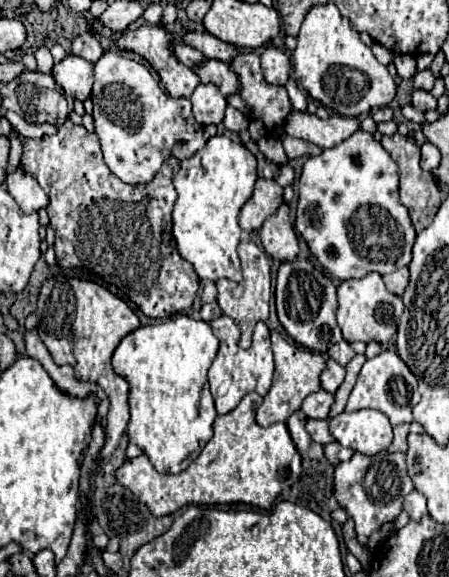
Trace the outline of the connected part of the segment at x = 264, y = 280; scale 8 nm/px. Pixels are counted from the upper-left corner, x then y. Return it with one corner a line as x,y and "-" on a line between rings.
240,241
238,245
238,255
242,261
242,275
244,275
244,291
240,297
234,297
234,289
236,283
230,279
218,279
216,287
218,287
218,303
224,315
232,317
234,323
238,325
242,337
240,337
240,347
248,349
252,345
252,331
254,325
258,321
266,321
268,319
268,301
270,301
270,257
268,253
258,247
254,241

